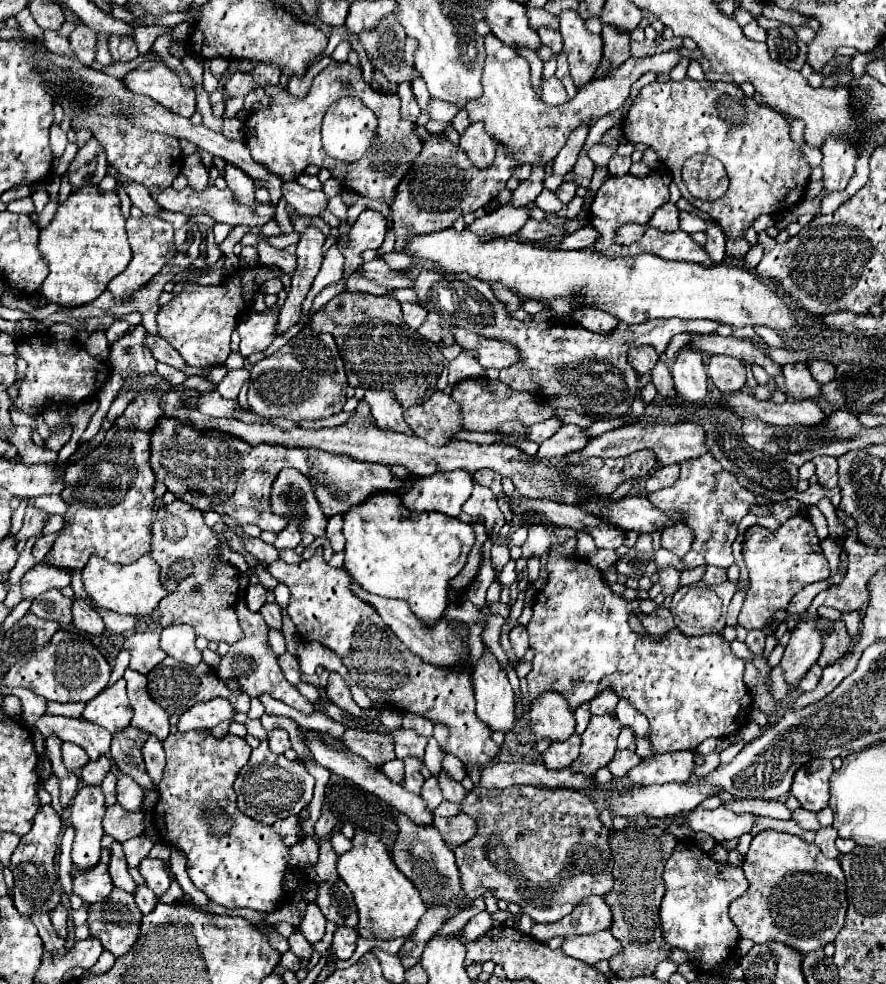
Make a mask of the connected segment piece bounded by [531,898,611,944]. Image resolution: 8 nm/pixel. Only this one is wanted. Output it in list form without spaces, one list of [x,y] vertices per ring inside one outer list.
[[[585,898],[573,914],[550,924],[535,924],[531,936],[539,942],[547,942],[555,936],[575,936],[593,934],[611,926],[611,910],[603,898]]]

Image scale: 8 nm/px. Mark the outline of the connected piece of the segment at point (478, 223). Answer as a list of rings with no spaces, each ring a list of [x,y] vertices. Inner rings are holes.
[[[499,206],[491,214],[477,218],[471,224],[471,230],[481,236],[513,236],[529,220],[527,206]]]

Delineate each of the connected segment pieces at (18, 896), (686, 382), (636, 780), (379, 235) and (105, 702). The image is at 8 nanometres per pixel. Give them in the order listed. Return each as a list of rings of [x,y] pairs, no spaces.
[[[45,804],[37,810],[33,818],[33,828],[29,830],[29,834],[21,836],[21,846],[17,846],[17,850],[11,856],[9,868],[15,876],[13,902],[21,914],[29,916],[35,910],[49,912],[61,902],[61,886],[59,886],[59,878],[55,876],[55,854],[59,848],[57,846],[59,832],[61,832],[59,816],[49,804]]]
[[[683,348],[677,356],[675,366],[671,368],[671,374],[673,374],[677,398],[681,398],[685,406],[693,406],[705,400],[707,374],[705,374],[701,352]]]
[[[667,752],[641,760],[633,770],[629,770],[629,782],[637,786],[667,784],[667,782],[687,782],[693,772],[695,754],[685,752]]]
[[[365,208],[359,218],[355,220],[351,232],[349,232],[349,246],[343,248],[343,244],[339,244],[343,256],[345,256],[345,270],[343,274],[349,276],[349,270],[351,268],[359,268],[363,264],[361,260],[361,252],[363,250],[369,250],[369,248],[379,248],[383,244],[383,238],[387,234],[387,220],[371,210],[371,208]]]
[[[117,680],[113,686],[105,688],[97,698],[89,700],[83,712],[83,718],[99,724],[101,728],[115,732],[125,728],[131,722],[131,706],[125,694],[125,680]]]

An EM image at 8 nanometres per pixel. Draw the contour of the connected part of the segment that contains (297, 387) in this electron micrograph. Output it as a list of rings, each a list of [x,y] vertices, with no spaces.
[[[309,326],[281,346],[273,356],[259,360],[251,368],[249,406],[265,418],[321,420],[341,412],[345,404],[347,376],[343,360],[331,334],[313,332]]]

